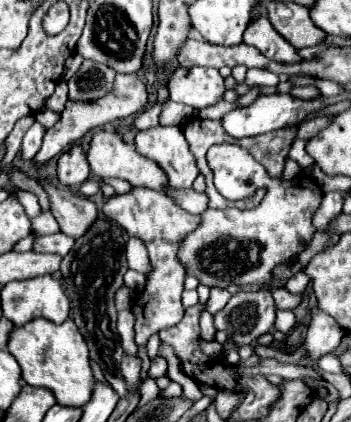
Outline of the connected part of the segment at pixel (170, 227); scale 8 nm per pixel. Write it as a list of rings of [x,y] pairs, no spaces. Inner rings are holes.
[[[134,188],[128,194],[116,194],[104,204],[104,216],[120,224],[128,234],[136,234],[146,242],[150,254],[152,270],[146,274],[146,286],[136,294],[132,302],[132,314],[135,316],[134,340],[137,346],[146,345],[154,332],[170,328],[180,322],[184,316],[184,306],[180,302],[184,290],[186,268],[178,260],[178,248],[184,236],[194,232],[200,226],[200,216],[192,216],[174,204],[164,192],[150,188]]]

